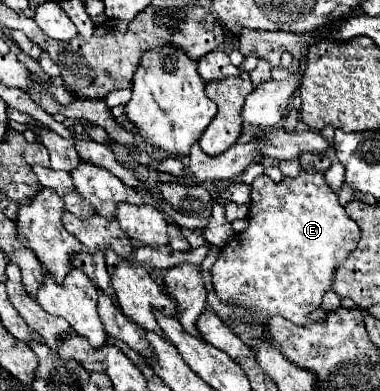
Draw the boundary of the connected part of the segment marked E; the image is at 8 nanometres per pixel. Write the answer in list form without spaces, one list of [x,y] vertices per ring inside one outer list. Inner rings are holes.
[[[304,171],[302,175],[298,175],[296,179],[290,177],[282,177],[280,183],[274,183],[268,175],[260,175],[254,179],[252,183],[252,201],[250,201],[250,213],[248,213],[248,229],[244,233],[234,235],[222,249],[220,249],[220,257],[214,263],[214,267],[210,269],[212,273],[212,283],[214,283],[214,291],[220,297],[220,301],[224,301],[228,307],[232,307],[234,311],[244,311],[246,321],[250,327],[262,327],[262,317],[274,317],[274,315],[282,315],[284,319],[292,321],[294,325],[308,325],[310,323],[310,313],[314,309],[318,309],[322,305],[324,295],[332,289],[332,277],[336,273],[336,269],[346,261],[346,257],[350,257],[352,249],[358,245],[358,237],[360,237],[360,227],[354,225],[354,221],[348,217],[346,209],[340,205],[336,191],[332,191],[324,179],[322,173],[308,173]]]

